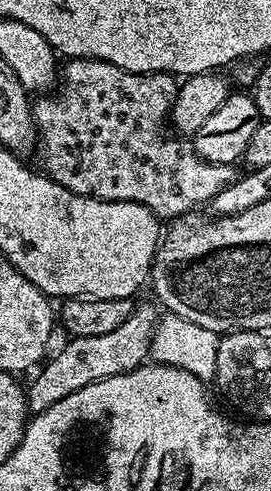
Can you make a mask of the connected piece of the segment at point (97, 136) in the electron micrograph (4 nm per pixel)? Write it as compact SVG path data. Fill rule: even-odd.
M88 57L71 59L68 60L66 64L67 66L65 66L64 69L62 66L61 84L58 86L57 91L52 92L50 95L40 96L33 105L35 131L37 134L37 153L43 156L44 167L42 166L42 168L45 170L46 176L50 177L52 181L57 182L61 187L65 187L69 191L73 191L82 197L96 197L102 201L132 201L133 203L141 203L145 207L149 207L149 211L160 219L174 219L182 217L184 213L192 212L196 207L206 206L225 186L236 180L237 172L235 173L235 171L237 171L237 169L235 165L209 163L205 159L201 159L201 155L197 155L195 146L190 140L180 139L175 135L162 137L162 135L159 134L159 128L165 125L165 122L168 120L171 112L171 104L179 90L176 78L172 76L172 74L130 73L121 67L117 67L113 63L91 61Z

